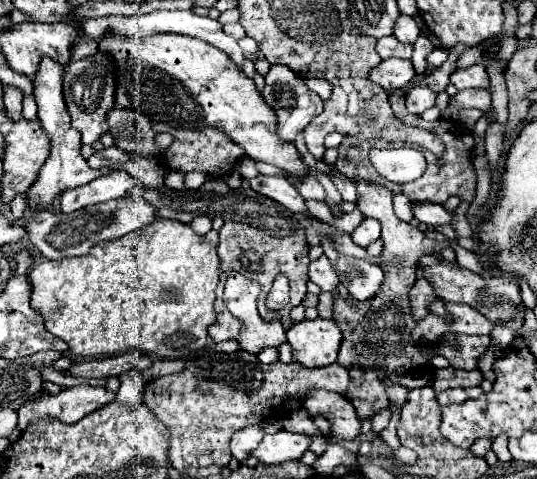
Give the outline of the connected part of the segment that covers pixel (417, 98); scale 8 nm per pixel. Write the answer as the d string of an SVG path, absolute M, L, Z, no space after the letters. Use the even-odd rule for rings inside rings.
M420 85L420 87L410 87L408 89L408 95L406 95L406 107L410 113L414 115L422 115L426 109L434 107L436 103L436 93L426 87L426 85Z

